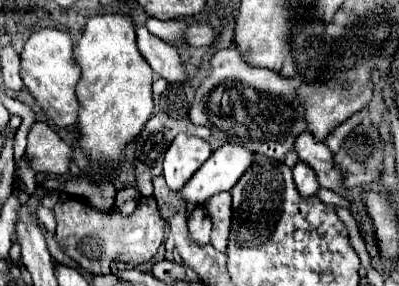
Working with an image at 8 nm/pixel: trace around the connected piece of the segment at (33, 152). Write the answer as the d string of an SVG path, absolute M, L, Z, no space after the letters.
M35 122L27 138L27 162L29 168L39 174L61 176L67 172L71 160L71 148L59 138L59 134L47 122Z

